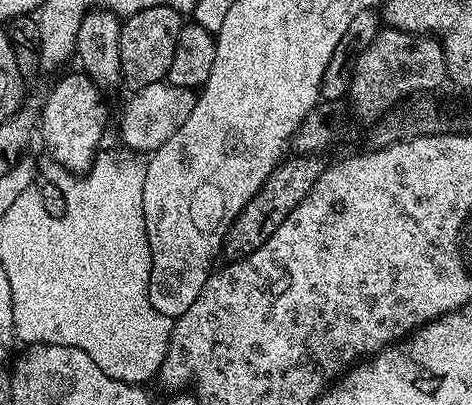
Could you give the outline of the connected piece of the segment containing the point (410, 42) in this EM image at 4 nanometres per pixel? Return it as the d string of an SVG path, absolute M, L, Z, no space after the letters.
M382 28L377 38L361 52L353 67L353 79L347 85L350 95L353 96L352 116L356 120L358 117L361 121L376 123L394 107L400 106L404 97L423 95L419 93L446 84L448 75L445 46L438 38L428 33L408 33L402 29Z

